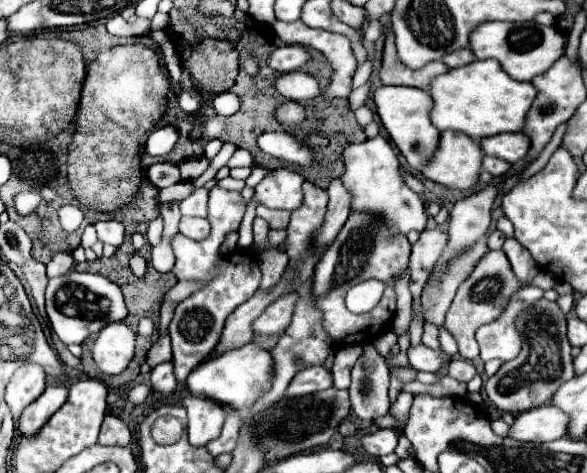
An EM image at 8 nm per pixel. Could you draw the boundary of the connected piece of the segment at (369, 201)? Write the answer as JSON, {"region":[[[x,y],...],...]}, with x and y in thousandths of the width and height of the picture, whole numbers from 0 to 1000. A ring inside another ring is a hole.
{"region":[[[641,285],[613,307],[596,307],[586,319],[589,362],[579,374],[589,400],[600,408],[600,442],[603,446],[630,446],[661,471],[664,488],[695,493],[695,488],[722,488],[726,484],[726,450],[722,429],[712,408],[705,408],[681,374],[678,328],[658,290]]]}

